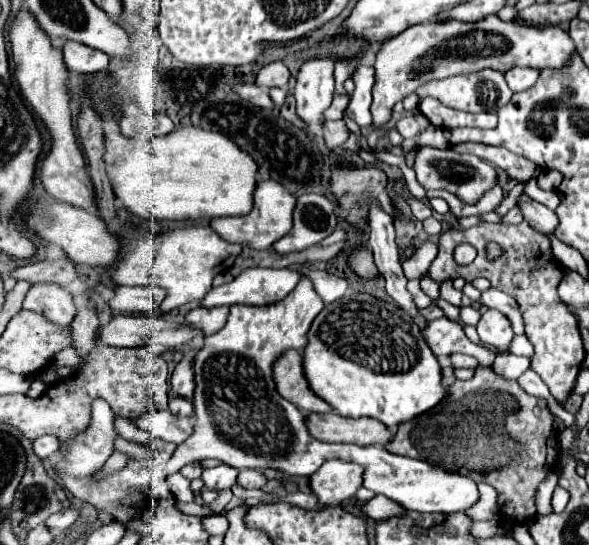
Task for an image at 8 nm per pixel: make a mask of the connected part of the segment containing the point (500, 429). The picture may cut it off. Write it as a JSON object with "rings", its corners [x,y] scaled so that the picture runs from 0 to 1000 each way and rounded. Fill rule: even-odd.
{"rings":[[[808,675],[805,694],[795,701],[774,701],[750,741],[737,745],[730,756],[706,763],[703,771],[683,774],[669,804],[655,815],[659,829],[696,837],[716,848],[744,851],[754,862],[781,866],[798,873],[805,884],[829,884],[846,892],[846,932],[852,939],[852,954],[859,961],[879,961],[910,947],[910,895],[930,870],[937,855],[947,851],[951,815],[944,804],[944,789],[937,782],[937,760],[927,745],[927,734],[893,723],[879,701],[862,701],[842,690],[832,675]]]}

